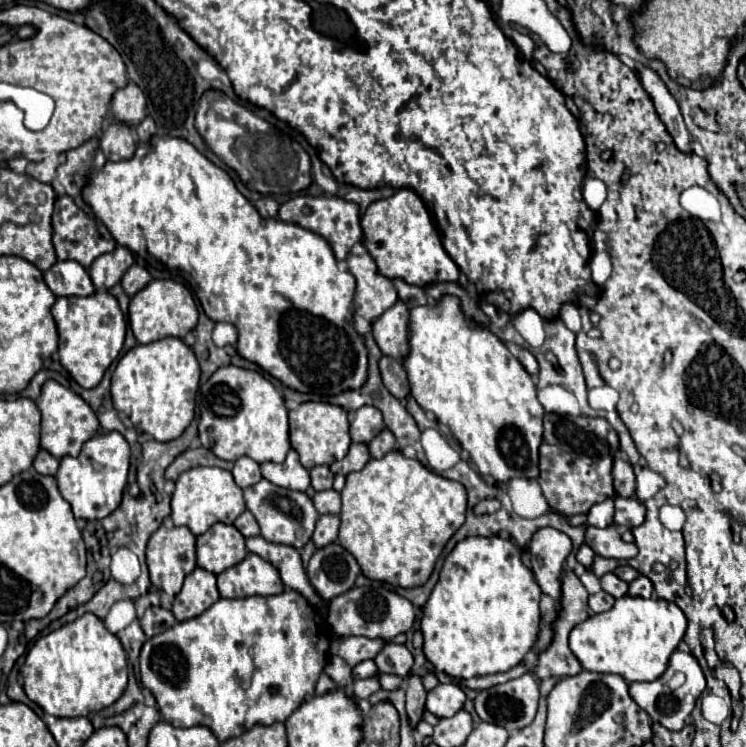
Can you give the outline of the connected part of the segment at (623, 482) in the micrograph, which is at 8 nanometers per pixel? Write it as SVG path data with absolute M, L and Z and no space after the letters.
M619 457L615 459L613 481L615 481L617 495L623 495L623 497L633 497L635 495L635 475L633 475L633 467L631 467L629 461L623 461Z

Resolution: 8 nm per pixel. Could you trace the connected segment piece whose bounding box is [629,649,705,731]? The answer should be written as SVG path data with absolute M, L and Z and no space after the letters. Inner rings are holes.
M675 651L671 657L669 657L669 665L667 665L667 671L651 681L651 683L629 683L629 695L633 697L633 701L657 723L661 723L663 727L667 727L669 731L679 731L683 725L685 725L685 717L693 711L695 707L695 701L699 699L699 695L705 691L705 675L703 675L703 669L699 665L699 661L691 655L691 653L683 653L683 651ZM673 673L683 673L685 675L685 683L677 689L669 689L667 687L667 681L671 679Z

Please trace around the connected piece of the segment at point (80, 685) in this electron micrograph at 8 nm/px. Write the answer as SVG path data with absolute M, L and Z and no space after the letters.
M85 613L73 623L67 623L61 629L39 637L25 657L21 675L27 697L43 711L53 717L79 717L89 715L91 711L101 711L121 697L127 687L127 655L119 637L109 633L109 629L105 629L99 617L95 617L93 613Z

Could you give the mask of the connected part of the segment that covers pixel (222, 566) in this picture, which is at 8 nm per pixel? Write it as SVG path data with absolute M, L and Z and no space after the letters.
M213 525L203 535L197 537L197 565L221 573L247 557L245 537L235 525Z

